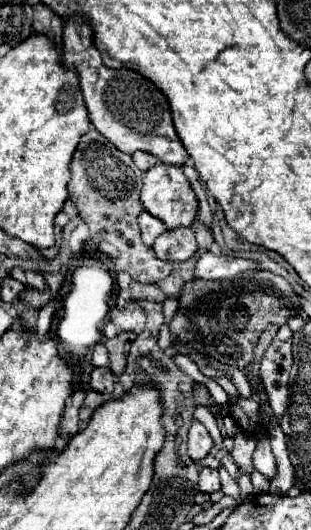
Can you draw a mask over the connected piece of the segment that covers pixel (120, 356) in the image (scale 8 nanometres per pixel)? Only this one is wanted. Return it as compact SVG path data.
M123 332L117 338L103 342L107 346L107 352L109 352L109 360L111 360L109 368L111 368L113 374L117 374L117 376L123 374L125 364L127 364L127 354L129 354L133 340L135 340L133 332Z

